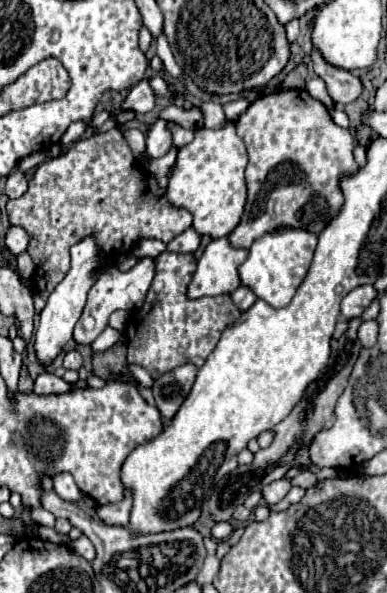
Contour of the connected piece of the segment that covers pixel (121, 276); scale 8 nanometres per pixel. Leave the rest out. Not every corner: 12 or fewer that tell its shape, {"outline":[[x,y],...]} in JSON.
{"outline":[[155,260],[109,268],[89,290],[73,340],[91,344],[111,312],[139,310]]}

